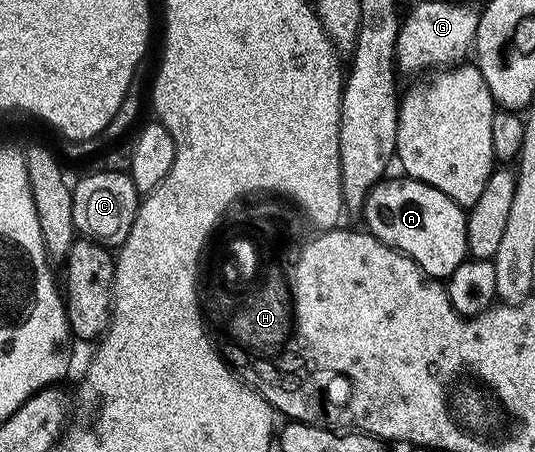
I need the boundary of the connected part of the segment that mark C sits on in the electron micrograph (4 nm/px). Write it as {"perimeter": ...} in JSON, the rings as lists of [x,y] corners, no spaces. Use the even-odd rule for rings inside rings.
{"perimeter":[[[96,171],[93,175],[84,175],[72,187],[72,200],[74,201],[74,225],[77,236],[93,239],[109,249],[119,248],[126,241],[130,229],[134,225],[136,211],[140,207],[142,195],[137,191],[131,174],[120,171]]]}

